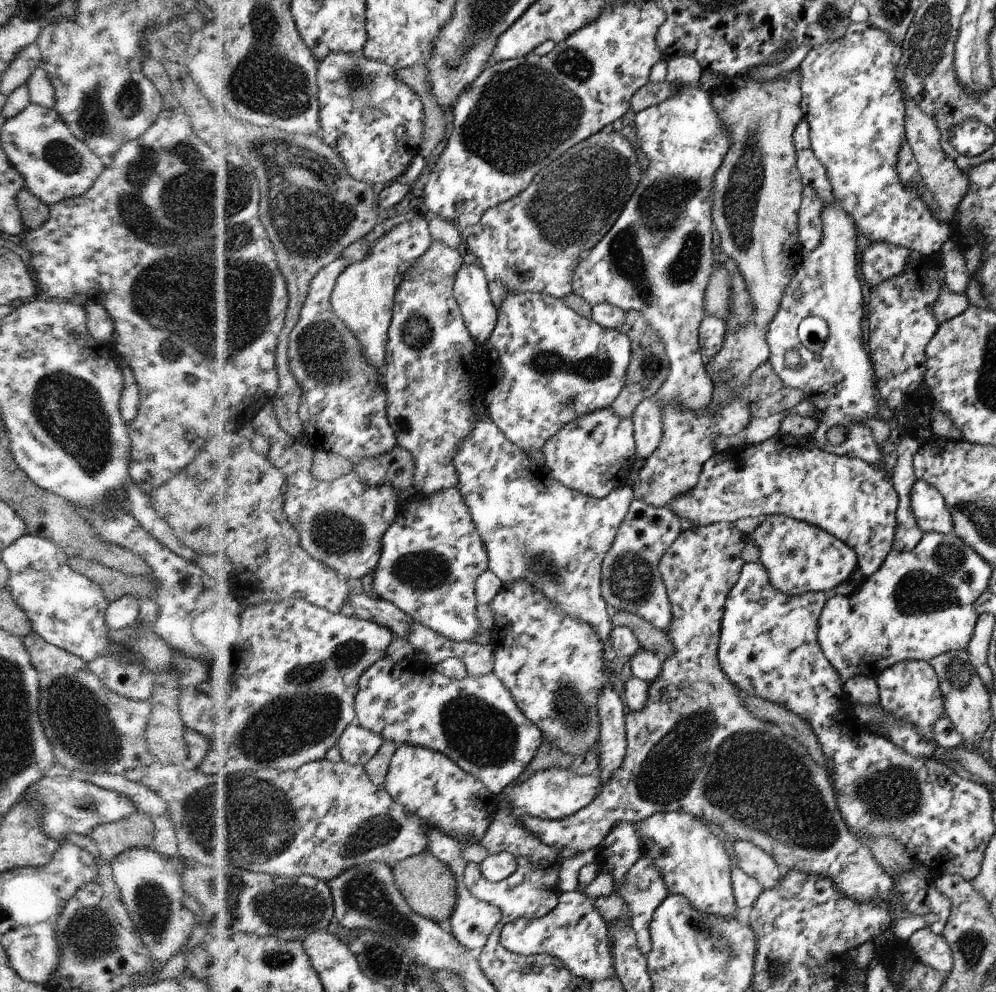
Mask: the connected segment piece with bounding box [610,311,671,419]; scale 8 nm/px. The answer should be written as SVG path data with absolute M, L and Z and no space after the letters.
M628 311L625 314L624 325L619 329L619 332L626 334L631 339L631 363L627 369L626 387L620 392L619 399L610 408L615 416L631 419L639 405L645 399L656 396L659 389L663 387L671 366L657 333L649 328L645 319L638 312Z

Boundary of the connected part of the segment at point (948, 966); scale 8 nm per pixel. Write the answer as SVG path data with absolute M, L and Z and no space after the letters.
M921 929L911 935L908 944L923 963L940 973L950 973L953 966L953 953L942 935L936 935L929 929Z

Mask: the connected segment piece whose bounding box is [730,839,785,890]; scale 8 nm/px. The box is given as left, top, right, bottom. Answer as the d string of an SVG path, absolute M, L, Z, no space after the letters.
M730 839L734 862L747 876L752 876L762 884L764 890L777 888L784 879L784 870L752 842Z

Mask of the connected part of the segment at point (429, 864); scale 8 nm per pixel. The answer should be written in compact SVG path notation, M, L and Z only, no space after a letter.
M427 850L398 864L394 870L394 876L396 876L400 890L417 913L429 919L434 918L443 924L445 919L452 917L460 898L460 882L458 882L458 878L456 878L456 874L450 865Z

